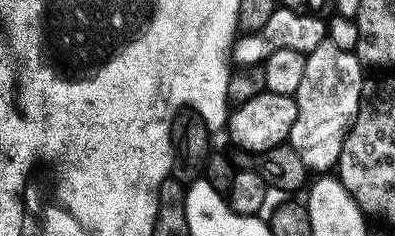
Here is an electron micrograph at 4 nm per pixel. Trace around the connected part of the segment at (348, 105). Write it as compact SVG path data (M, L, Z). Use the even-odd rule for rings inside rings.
M327 39L307 54L305 76L294 96L299 116L295 118L288 143L311 172L327 172L339 162L345 137L360 108L366 82L362 70L364 65L355 52L339 49L338 45Z

